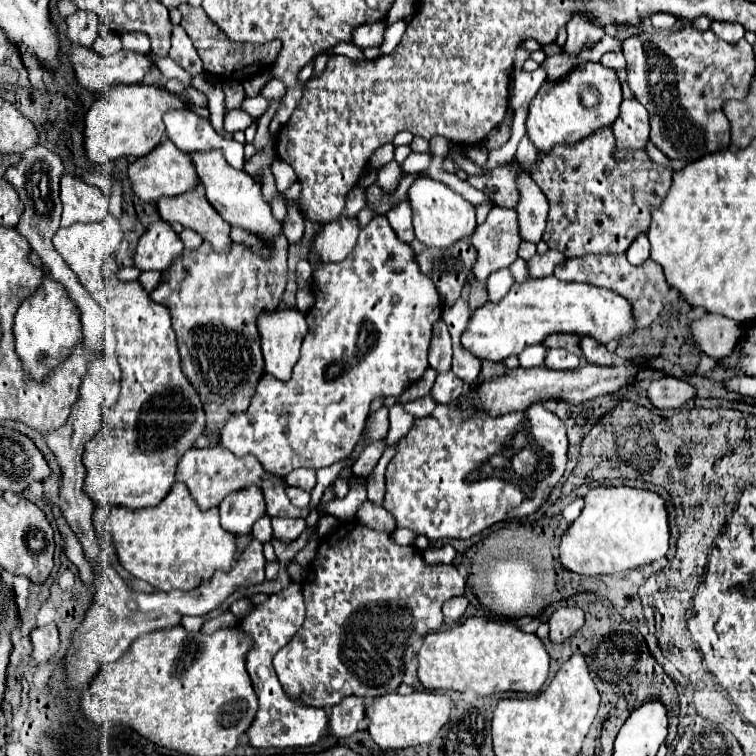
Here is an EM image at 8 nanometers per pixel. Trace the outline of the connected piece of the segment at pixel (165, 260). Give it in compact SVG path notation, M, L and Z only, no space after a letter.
M156 221L138 239L134 249L134 267L140 271L164 271L182 249L184 245L174 229L164 221Z

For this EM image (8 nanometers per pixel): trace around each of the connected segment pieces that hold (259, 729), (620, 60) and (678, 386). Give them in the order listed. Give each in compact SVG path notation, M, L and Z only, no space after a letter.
M288 585L276 595L270 595L264 603L256 605L242 621L240 629L252 637L252 647L246 653L246 669L250 673L254 691L258 695L258 713L246 729L248 745L254 749L286 749L286 747L308 747L314 745L322 733L328 729L328 715L324 709L316 707L304 707L296 705L288 695L284 693L274 669L272 669L272 657L294 637L294 633L302 627L304 623L304 597L300 585Z
M618 51L618 53L606 53L606 55L602 55L600 63L602 63L604 67L610 67L610 69L614 69L614 71L618 71L618 69L624 69L624 65L626 65L626 61L624 61L624 55L622 55L620 51Z
M660 377L648 385L648 399L658 409L678 409L694 397L694 387L674 377Z

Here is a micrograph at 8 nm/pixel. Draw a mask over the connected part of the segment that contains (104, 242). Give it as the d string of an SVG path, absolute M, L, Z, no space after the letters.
M106 217L102 223L76 223L72 227L58 229L56 235L52 237L54 249L62 255L62 259L66 259L66 265L76 273L78 281L92 295L92 299L100 305L106 301L104 279L100 275L100 269L102 269L104 259L116 251L120 241L122 241L122 229L118 225L118 219L114 217Z

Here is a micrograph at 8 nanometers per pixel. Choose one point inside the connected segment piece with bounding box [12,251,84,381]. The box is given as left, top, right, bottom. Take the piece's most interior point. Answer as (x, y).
(47, 325)

